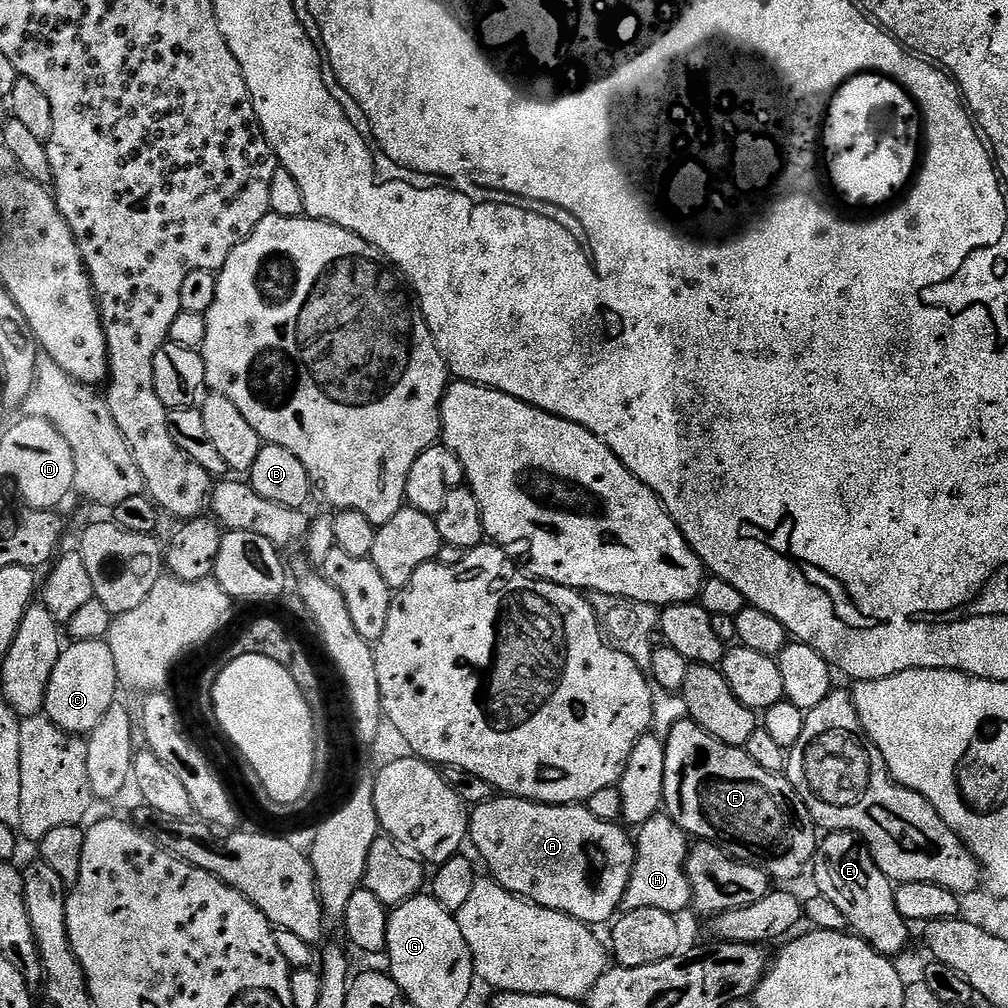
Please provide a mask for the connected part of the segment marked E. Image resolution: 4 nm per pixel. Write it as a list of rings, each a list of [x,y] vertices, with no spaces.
[[[829,831],[828,836],[816,845],[814,863],[810,872],[816,875],[815,891],[830,898],[846,918],[848,928],[882,955],[896,958],[896,955],[908,944],[909,921],[898,914],[896,890],[874,862],[867,842],[853,832]]]

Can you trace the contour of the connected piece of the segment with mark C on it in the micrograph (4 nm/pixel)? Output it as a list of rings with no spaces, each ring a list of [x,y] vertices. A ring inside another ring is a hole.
[[[107,639],[77,640],[69,645],[61,651],[54,674],[50,674],[43,715],[53,720],[63,732],[87,734],[102,722],[102,714],[117,703],[114,654],[110,654]]]

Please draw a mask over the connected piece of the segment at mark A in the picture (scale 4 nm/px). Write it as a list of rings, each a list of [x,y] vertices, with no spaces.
[[[507,794],[499,798],[475,805],[468,821],[470,844],[480,851],[481,858],[488,863],[488,868],[492,871],[489,872],[491,879],[501,884],[507,892],[523,896],[525,900],[531,900],[543,908],[565,912],[566,915],[581,920],[583,924],[607,925],[621,911],[620,902],[636,861],[633,837],[627,836],[619,823],[594,818],[587,806],[538,804],[535,800],[522,800],[518,796]]]

